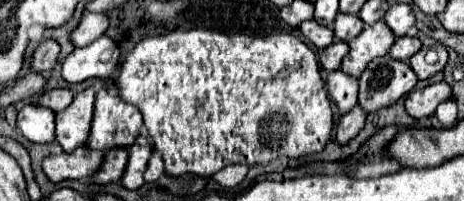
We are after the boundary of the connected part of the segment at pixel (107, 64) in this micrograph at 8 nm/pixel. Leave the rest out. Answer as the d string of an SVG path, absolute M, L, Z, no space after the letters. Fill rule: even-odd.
M102 35L84 49L74 49L62 63L62 79L70 85L86 79L108 77L120 59L120 51L112 39Z

